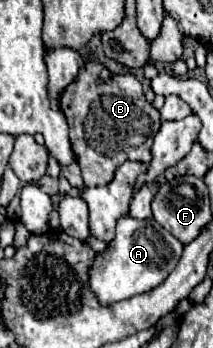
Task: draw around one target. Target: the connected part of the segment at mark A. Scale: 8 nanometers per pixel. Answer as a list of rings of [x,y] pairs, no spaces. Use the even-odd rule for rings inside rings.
[[[122,216],[116,224],[116,236],[108,242],[108,248],[90,262],[88,282],[102,306],[112,306],[120,300],[144,294],[160,286],[168,274],[176,268],[182,256],[182,244],[166,232],[156,220],[136,220]]]

